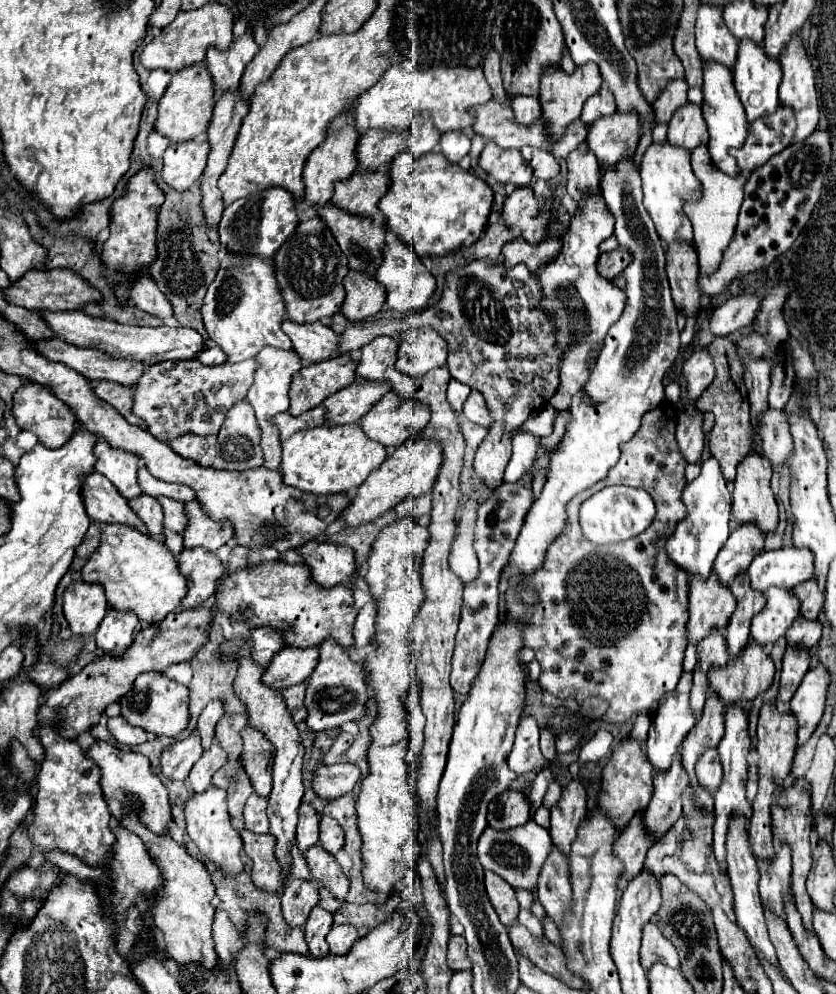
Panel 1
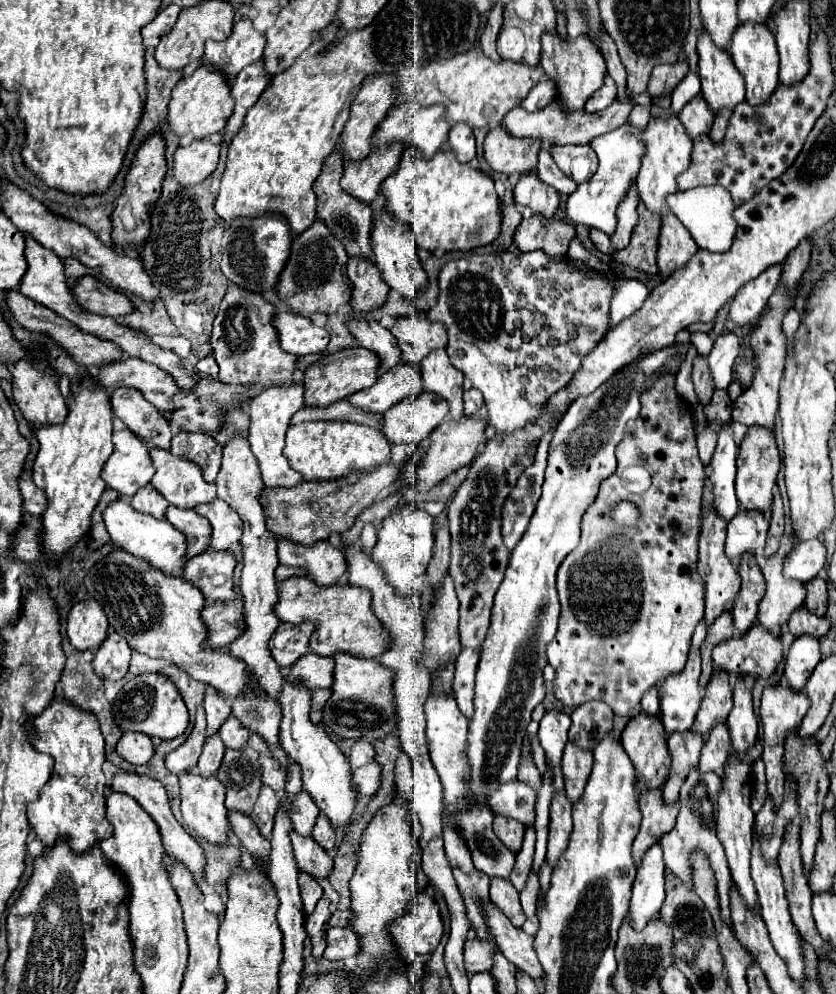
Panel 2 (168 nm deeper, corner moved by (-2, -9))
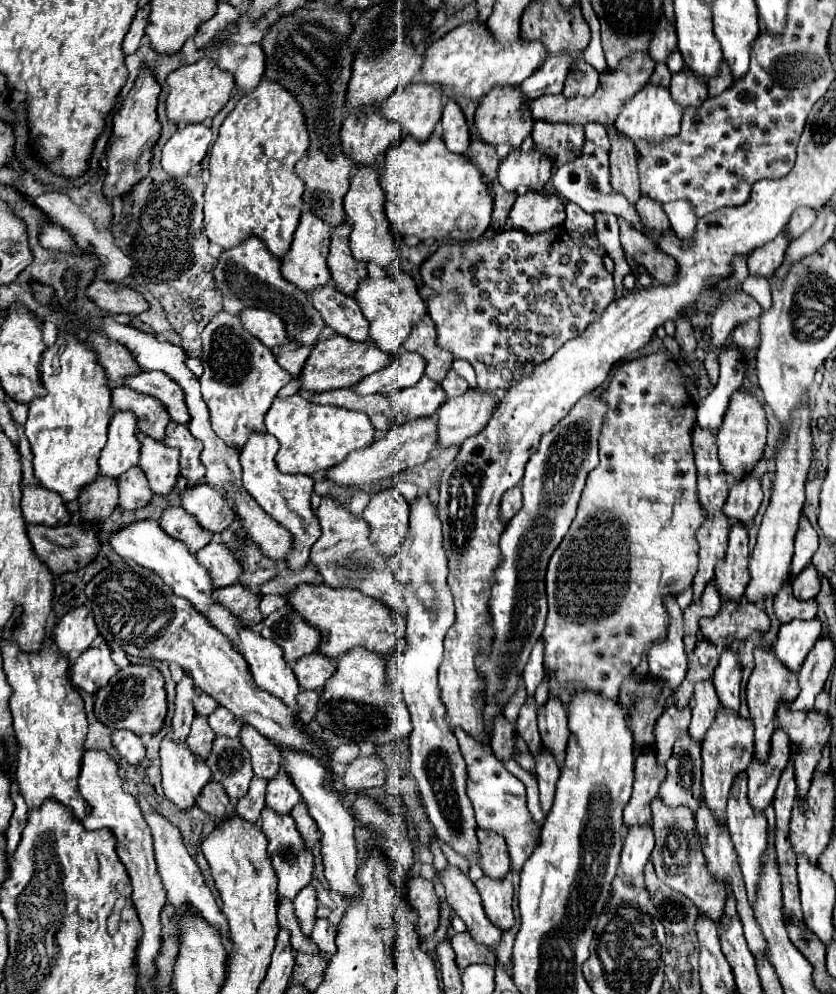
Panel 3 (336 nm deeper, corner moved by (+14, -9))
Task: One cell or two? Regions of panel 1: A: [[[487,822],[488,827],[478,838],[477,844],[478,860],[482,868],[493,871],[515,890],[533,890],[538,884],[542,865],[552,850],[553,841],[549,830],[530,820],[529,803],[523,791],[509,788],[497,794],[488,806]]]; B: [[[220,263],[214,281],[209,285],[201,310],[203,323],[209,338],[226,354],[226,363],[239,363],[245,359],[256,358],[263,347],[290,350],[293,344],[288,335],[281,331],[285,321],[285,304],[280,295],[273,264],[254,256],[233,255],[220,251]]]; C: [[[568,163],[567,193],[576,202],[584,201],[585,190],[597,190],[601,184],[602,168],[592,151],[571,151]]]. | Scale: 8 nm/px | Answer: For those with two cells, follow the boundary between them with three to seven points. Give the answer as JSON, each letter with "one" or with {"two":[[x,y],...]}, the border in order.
{"A":{"two":[[529,820],[512,828],[496,829],[488,826]]},"B":"one","C":"one"}

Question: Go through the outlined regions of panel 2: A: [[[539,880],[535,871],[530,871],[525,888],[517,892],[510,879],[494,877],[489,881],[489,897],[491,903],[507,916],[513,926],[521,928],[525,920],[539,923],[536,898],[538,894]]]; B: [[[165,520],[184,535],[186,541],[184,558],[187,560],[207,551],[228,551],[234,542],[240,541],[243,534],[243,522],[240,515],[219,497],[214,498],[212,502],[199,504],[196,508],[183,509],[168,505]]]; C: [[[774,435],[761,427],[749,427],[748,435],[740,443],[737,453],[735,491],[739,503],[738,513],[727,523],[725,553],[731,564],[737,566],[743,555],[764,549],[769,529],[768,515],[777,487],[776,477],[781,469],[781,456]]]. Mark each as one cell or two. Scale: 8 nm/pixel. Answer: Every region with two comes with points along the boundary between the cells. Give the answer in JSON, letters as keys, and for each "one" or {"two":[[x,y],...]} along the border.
{"A":{"two":[[519,892],[520,906],[527,919]]},"B":{"two":[[193,508],[209,523],[209,550]]},"C":{"two":[[740,510],[757,510],[767,516]]}}

